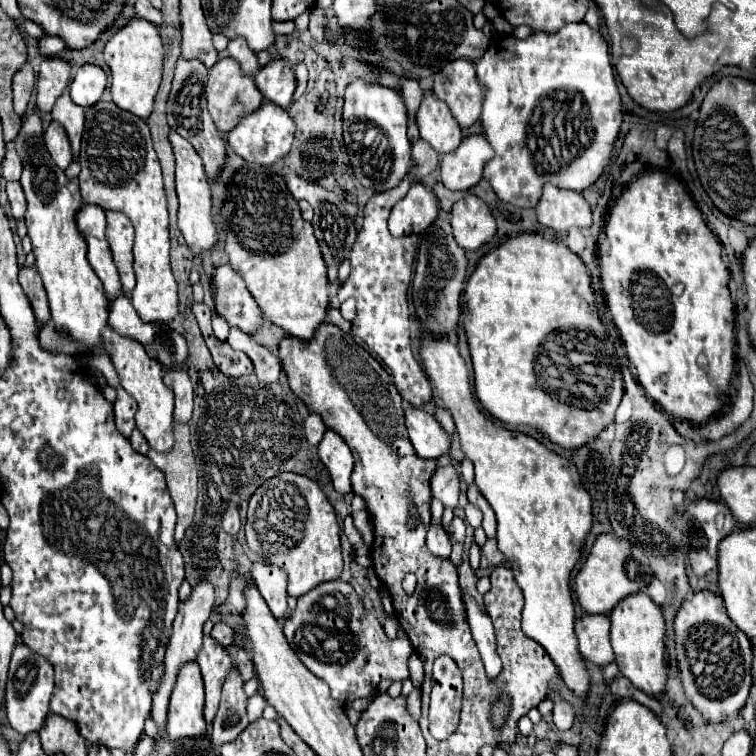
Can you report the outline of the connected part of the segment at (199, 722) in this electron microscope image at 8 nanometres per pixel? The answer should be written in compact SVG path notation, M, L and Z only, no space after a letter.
M196 663L180 669L168 707L168 739L196 739L208 731L204 719L204 683Z

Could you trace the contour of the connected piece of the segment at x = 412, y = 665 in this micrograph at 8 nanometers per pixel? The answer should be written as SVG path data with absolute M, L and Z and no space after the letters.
M415 651L411 654L408 664L410 679L413 685L415 688L420 688L424 680L424 667L420 657Z

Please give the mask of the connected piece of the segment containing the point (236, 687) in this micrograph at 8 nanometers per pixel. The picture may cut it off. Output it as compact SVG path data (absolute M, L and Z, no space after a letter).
M232 673L226 677L226 683L222 687L222 701L220 709L214 717L212 723L212 745L218 749L224 743L230 743L248 727L248 717L246 717L246 701L248 697L242 691L244 681L240 679L238 673Z

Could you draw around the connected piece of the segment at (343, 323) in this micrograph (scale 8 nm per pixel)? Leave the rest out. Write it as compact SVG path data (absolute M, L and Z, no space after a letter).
M328 309L326 321L330 321L332 325L338 325L342 331L350 331L350 323L340 315L340 311L338 311L338 309Z

